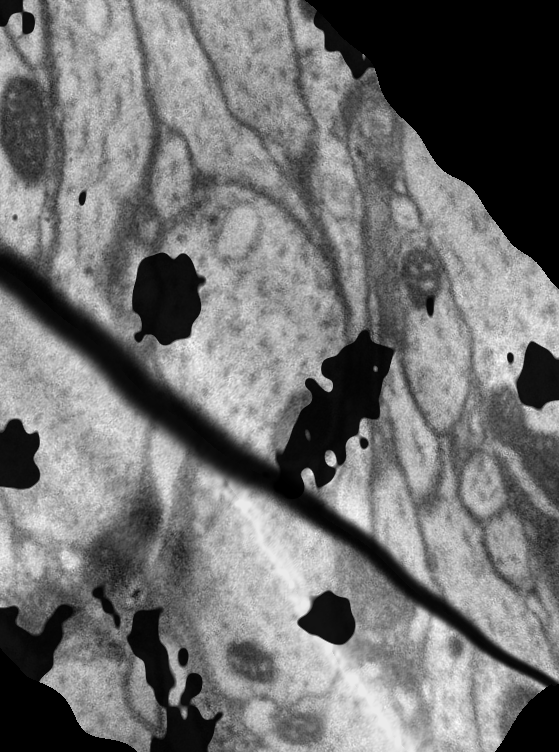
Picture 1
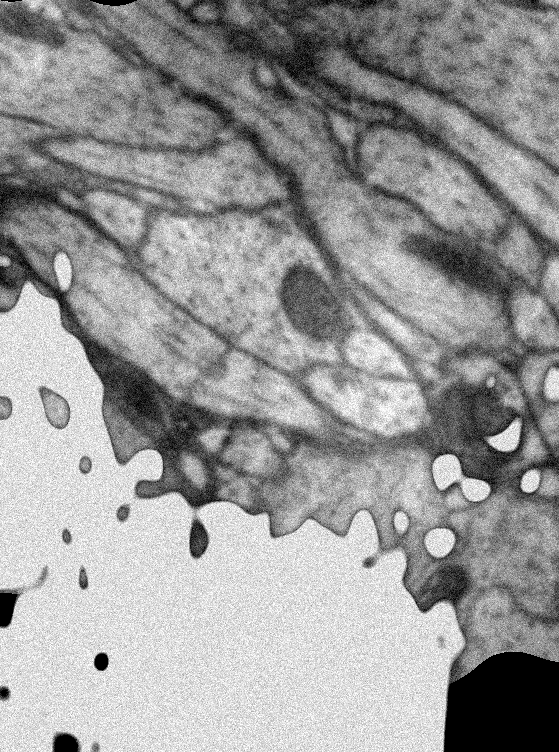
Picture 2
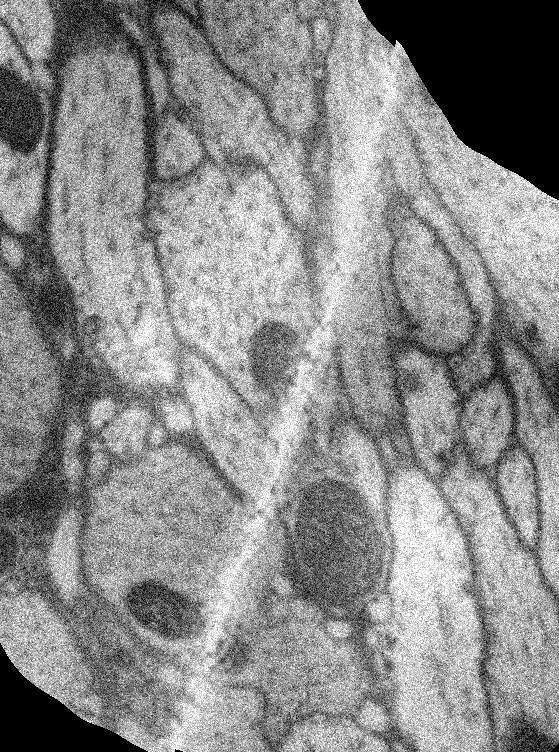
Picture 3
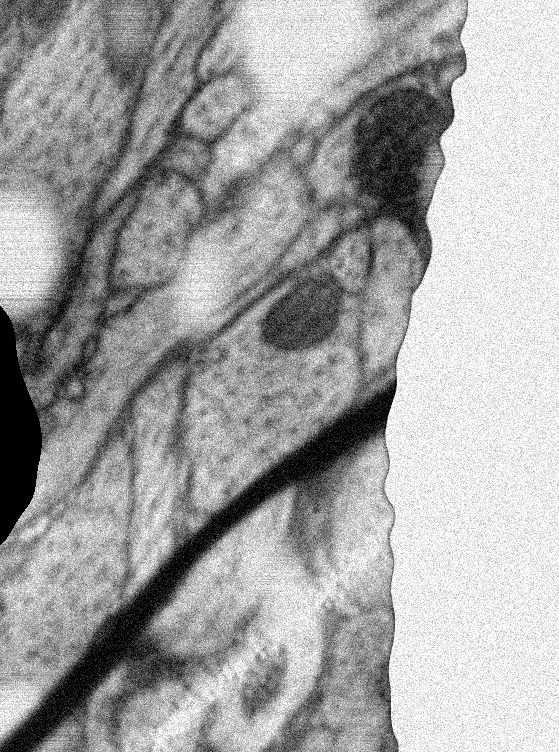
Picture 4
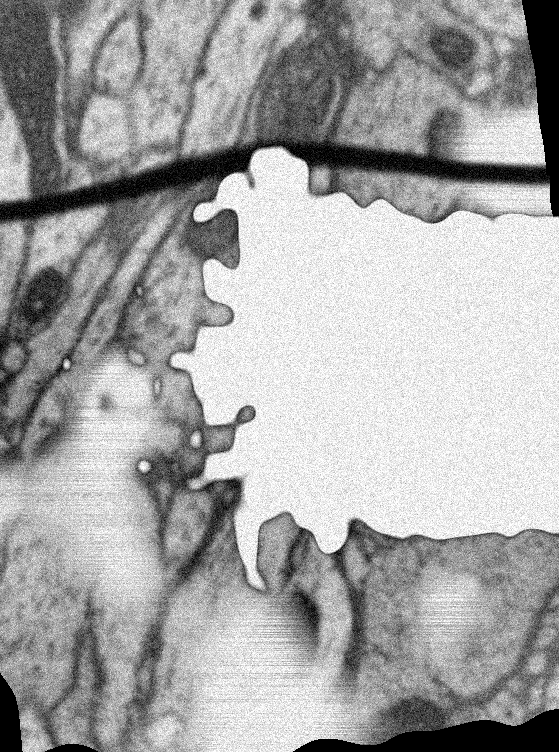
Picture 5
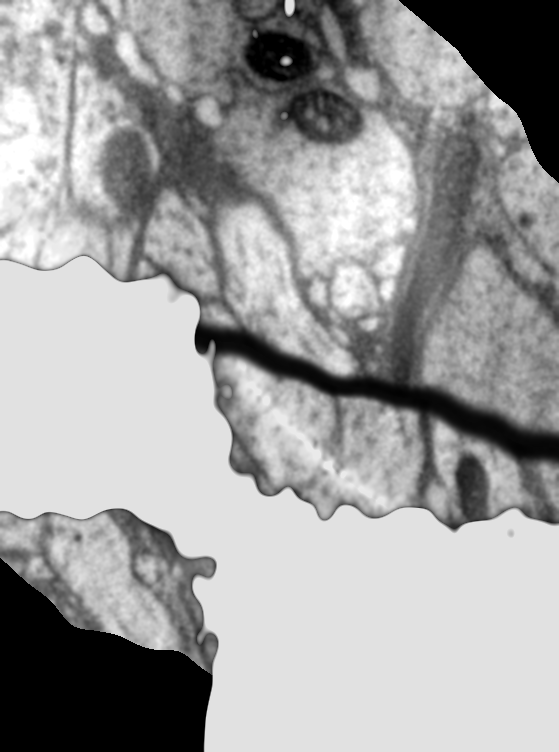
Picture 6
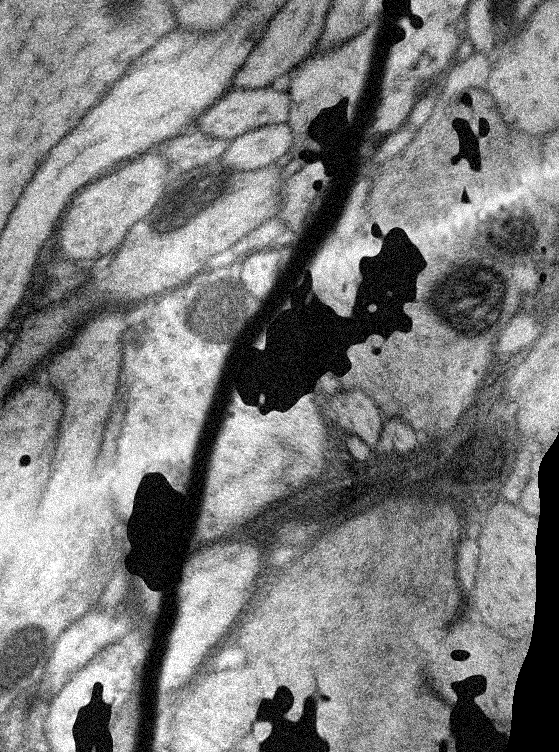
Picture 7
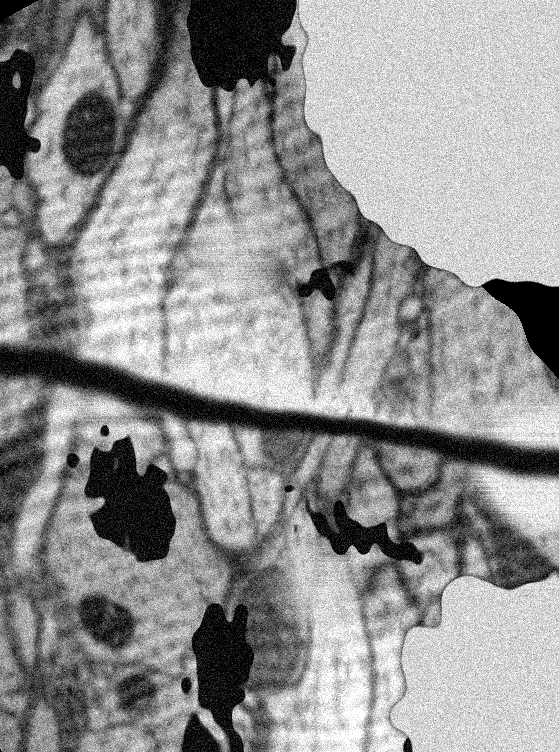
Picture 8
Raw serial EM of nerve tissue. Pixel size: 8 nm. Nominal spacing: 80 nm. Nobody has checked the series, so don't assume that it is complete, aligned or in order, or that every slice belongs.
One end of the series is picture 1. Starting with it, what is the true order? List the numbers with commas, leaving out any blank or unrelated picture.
1, 5, 8, 3, 4, 2, 7, 6

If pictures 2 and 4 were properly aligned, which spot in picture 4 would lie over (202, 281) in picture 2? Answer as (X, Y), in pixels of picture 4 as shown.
(258, 445)

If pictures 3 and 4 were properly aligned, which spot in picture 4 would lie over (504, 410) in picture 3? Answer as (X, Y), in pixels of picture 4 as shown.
(183, 112)

